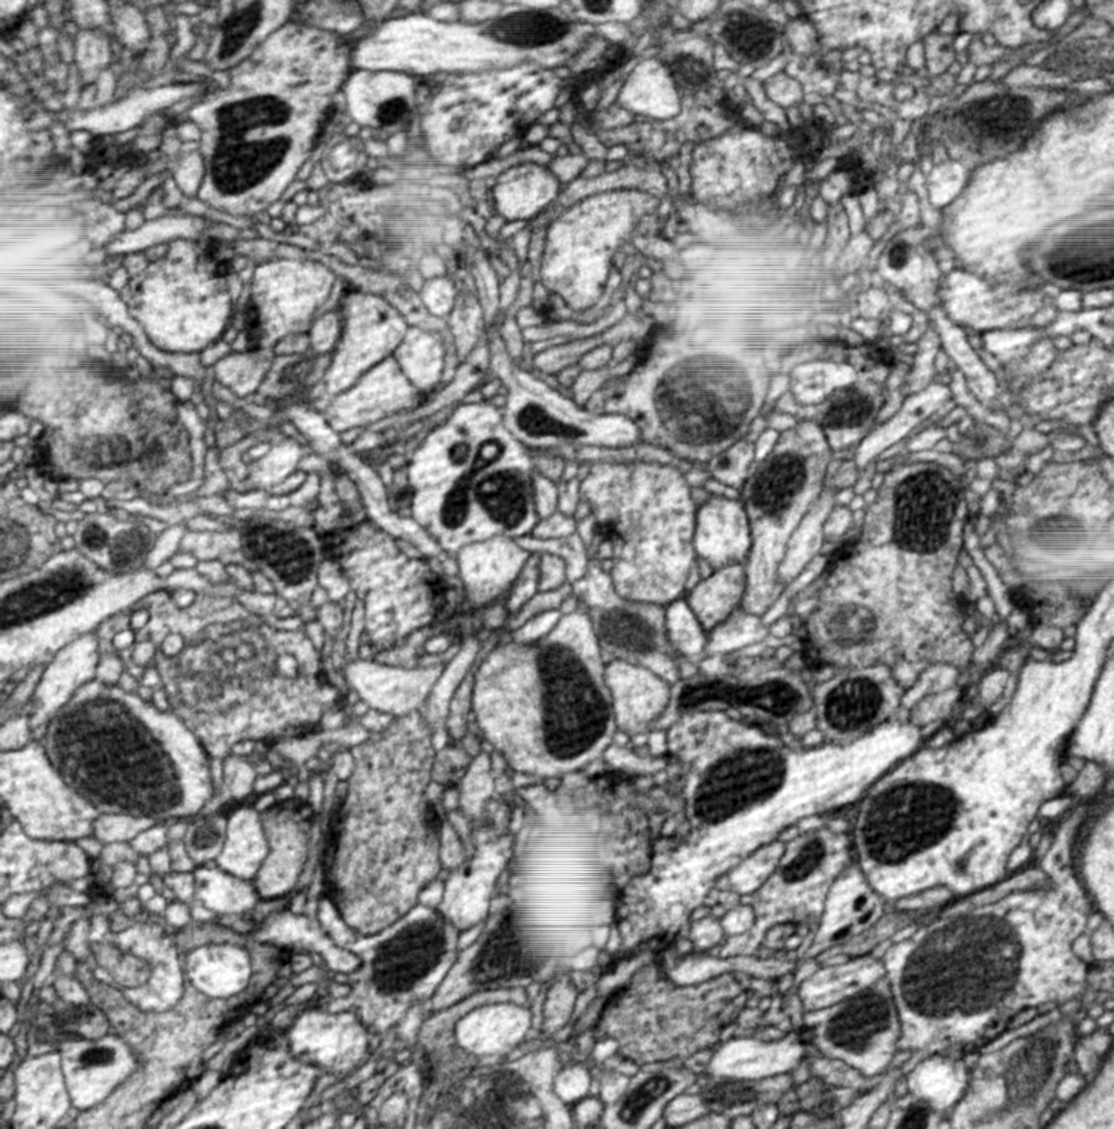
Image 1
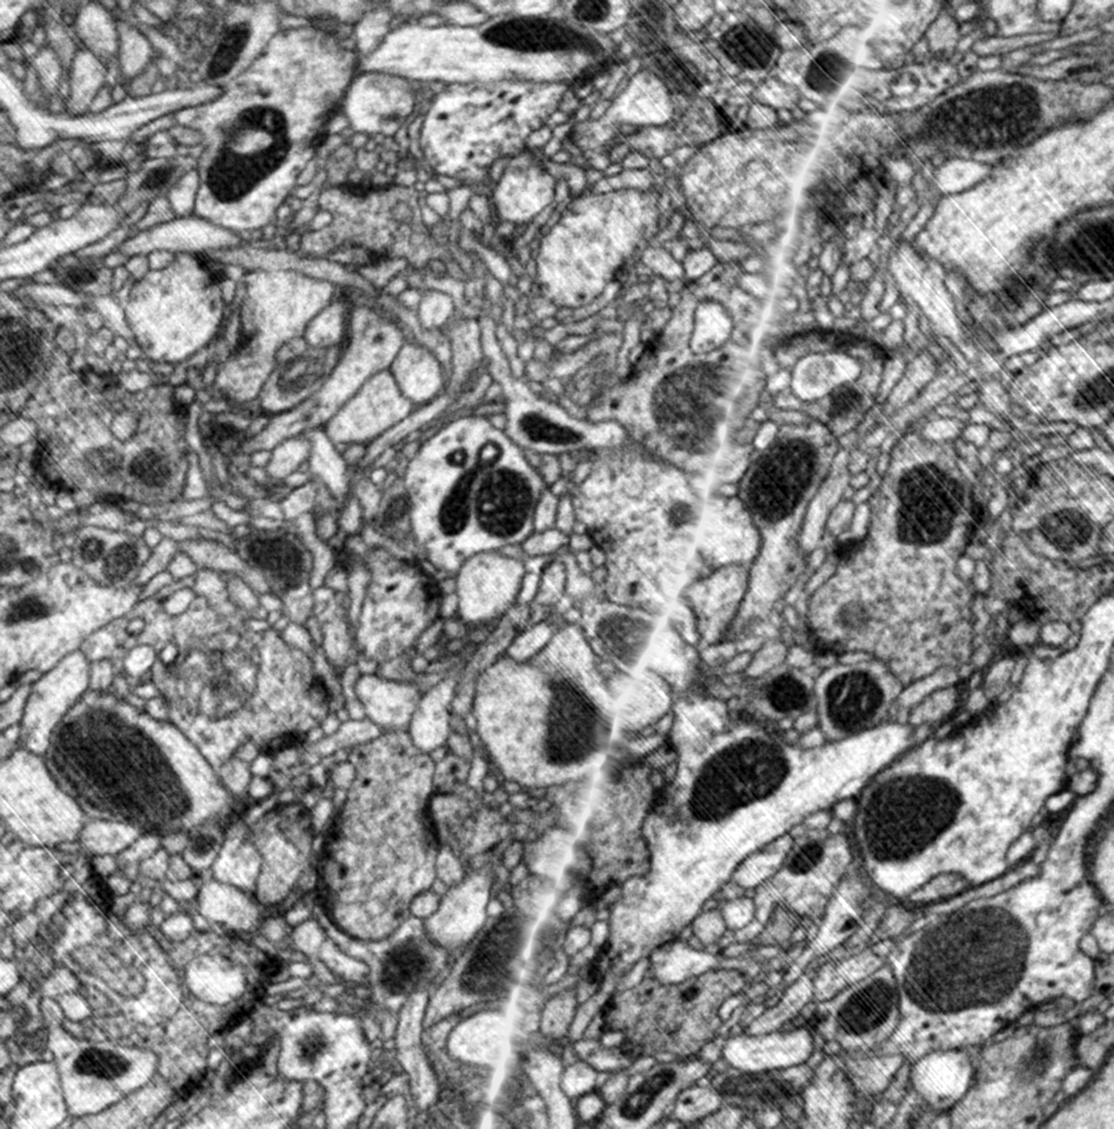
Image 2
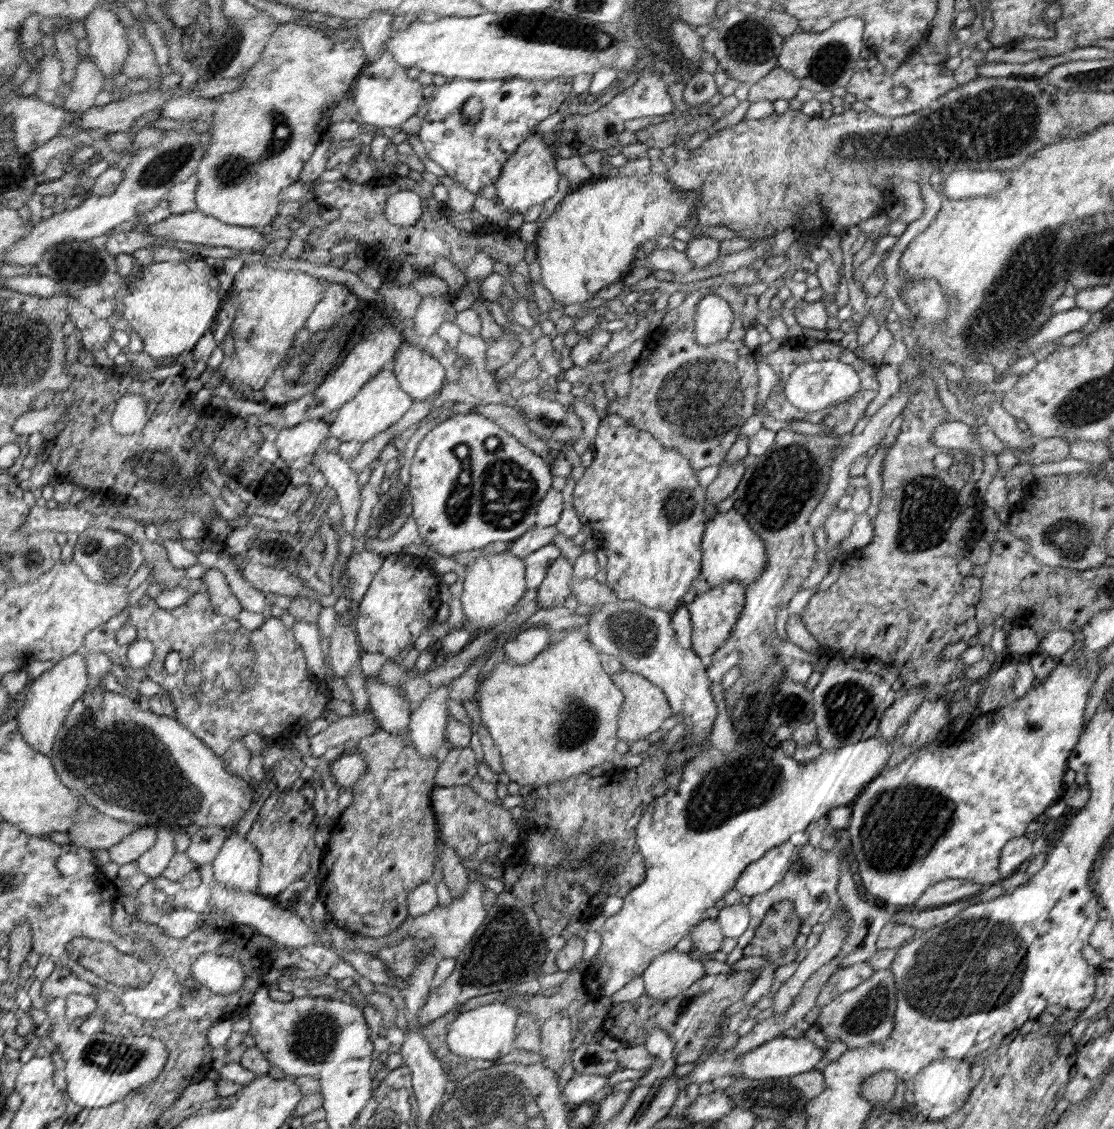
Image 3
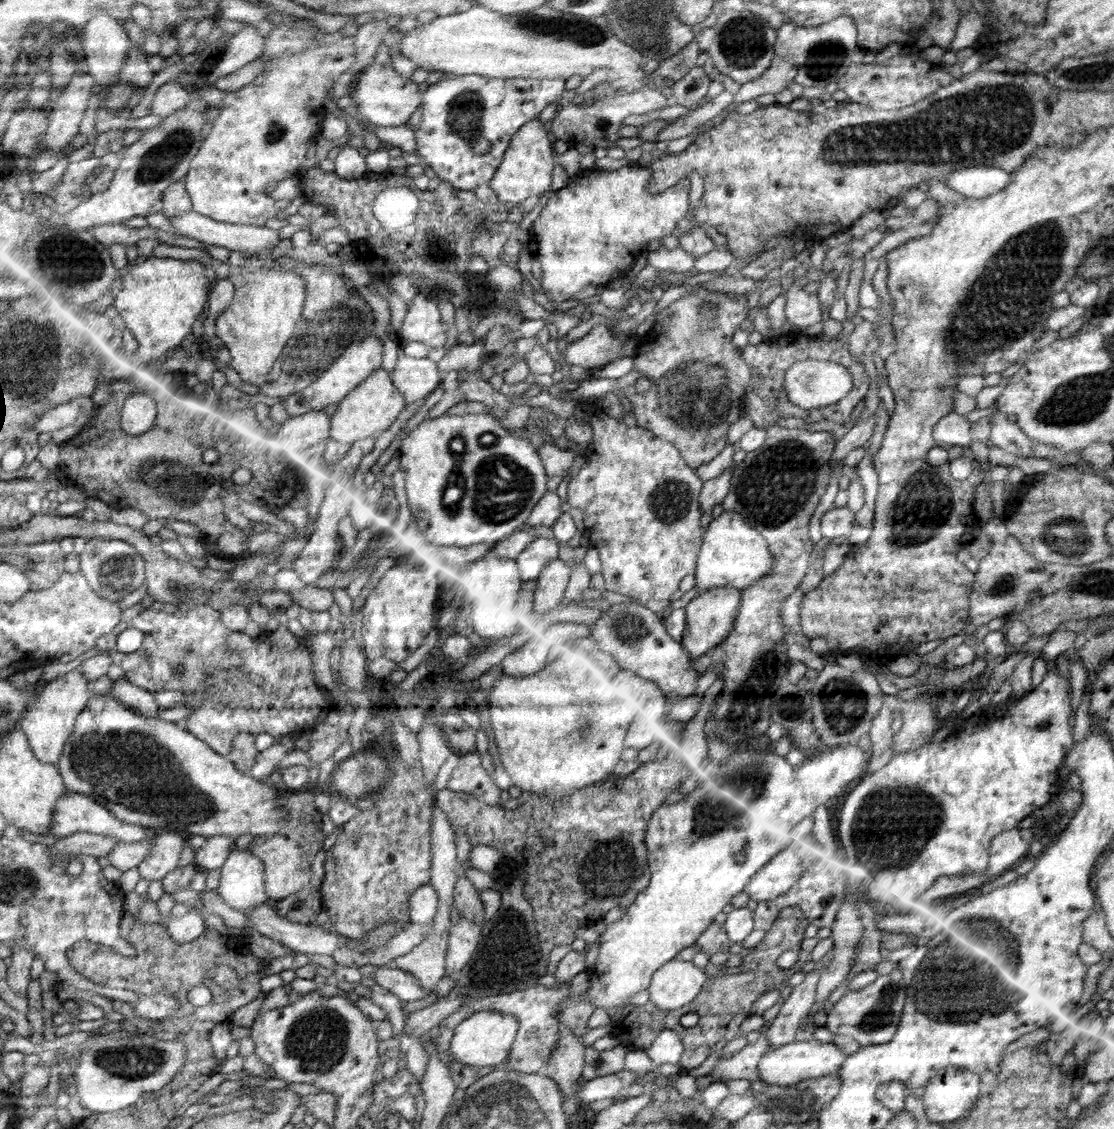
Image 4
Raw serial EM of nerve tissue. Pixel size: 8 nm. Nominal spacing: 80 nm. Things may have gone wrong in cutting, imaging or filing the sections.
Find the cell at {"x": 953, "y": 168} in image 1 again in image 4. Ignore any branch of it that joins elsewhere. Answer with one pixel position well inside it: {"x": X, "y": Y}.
{"x": 975, "y": 183}

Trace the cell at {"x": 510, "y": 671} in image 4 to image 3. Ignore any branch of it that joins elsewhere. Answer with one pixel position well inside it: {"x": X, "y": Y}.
{"x": 531, "y": 642}

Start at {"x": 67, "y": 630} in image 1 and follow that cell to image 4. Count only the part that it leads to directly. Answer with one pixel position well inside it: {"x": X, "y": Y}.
{"x": 55, "y": 625}

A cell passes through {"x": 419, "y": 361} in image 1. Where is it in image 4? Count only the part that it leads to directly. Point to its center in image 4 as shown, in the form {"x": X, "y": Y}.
{"x": 418, "y": 378}

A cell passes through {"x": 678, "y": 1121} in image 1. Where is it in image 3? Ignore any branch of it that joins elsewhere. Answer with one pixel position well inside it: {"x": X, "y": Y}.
{"x": 710, "y": 1108}

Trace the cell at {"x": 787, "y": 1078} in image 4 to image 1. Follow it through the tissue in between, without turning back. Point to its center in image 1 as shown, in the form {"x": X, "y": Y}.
{"x": 743, "y": 1059}

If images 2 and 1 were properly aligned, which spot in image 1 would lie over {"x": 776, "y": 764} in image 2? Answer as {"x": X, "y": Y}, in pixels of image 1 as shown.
{"x": 773, "y": 771}

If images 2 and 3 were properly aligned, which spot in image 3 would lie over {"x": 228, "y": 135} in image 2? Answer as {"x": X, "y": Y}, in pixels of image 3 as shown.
{"x": 231, "y": 128}

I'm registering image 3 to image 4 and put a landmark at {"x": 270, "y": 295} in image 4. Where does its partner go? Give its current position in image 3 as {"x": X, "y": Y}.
{"x": 276, "y": 299}

